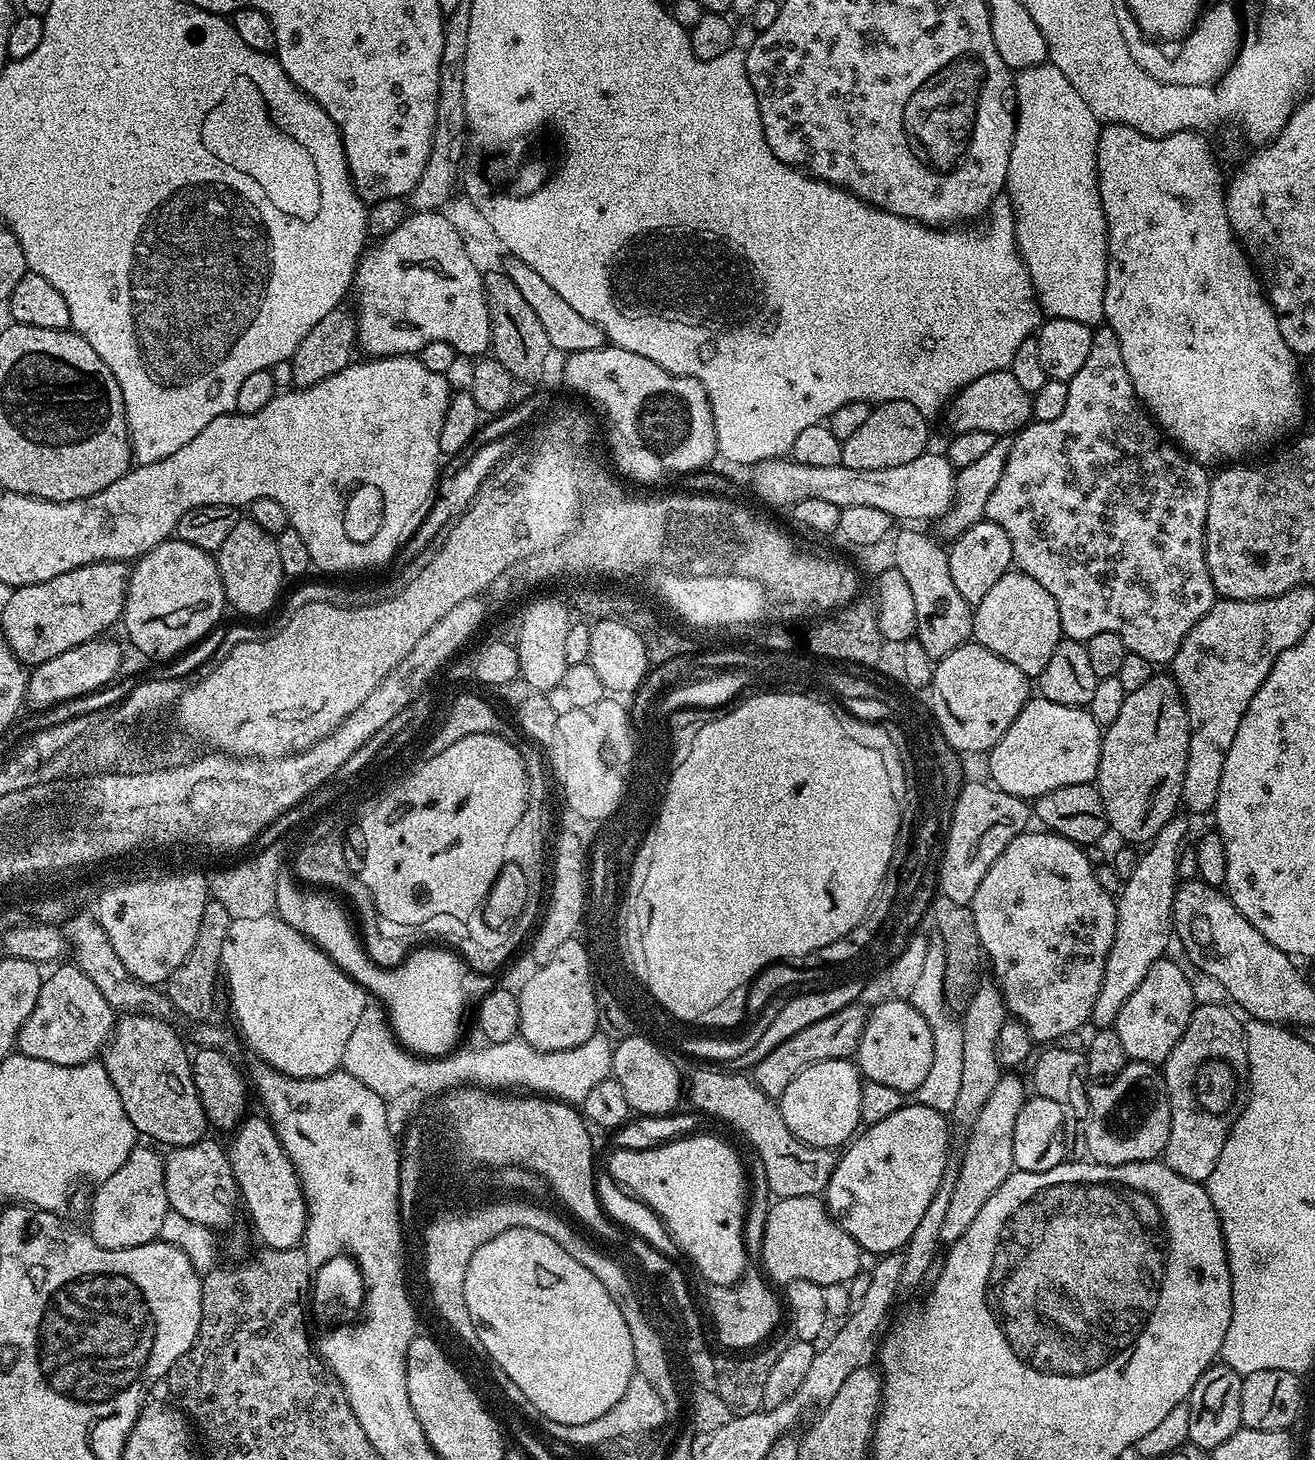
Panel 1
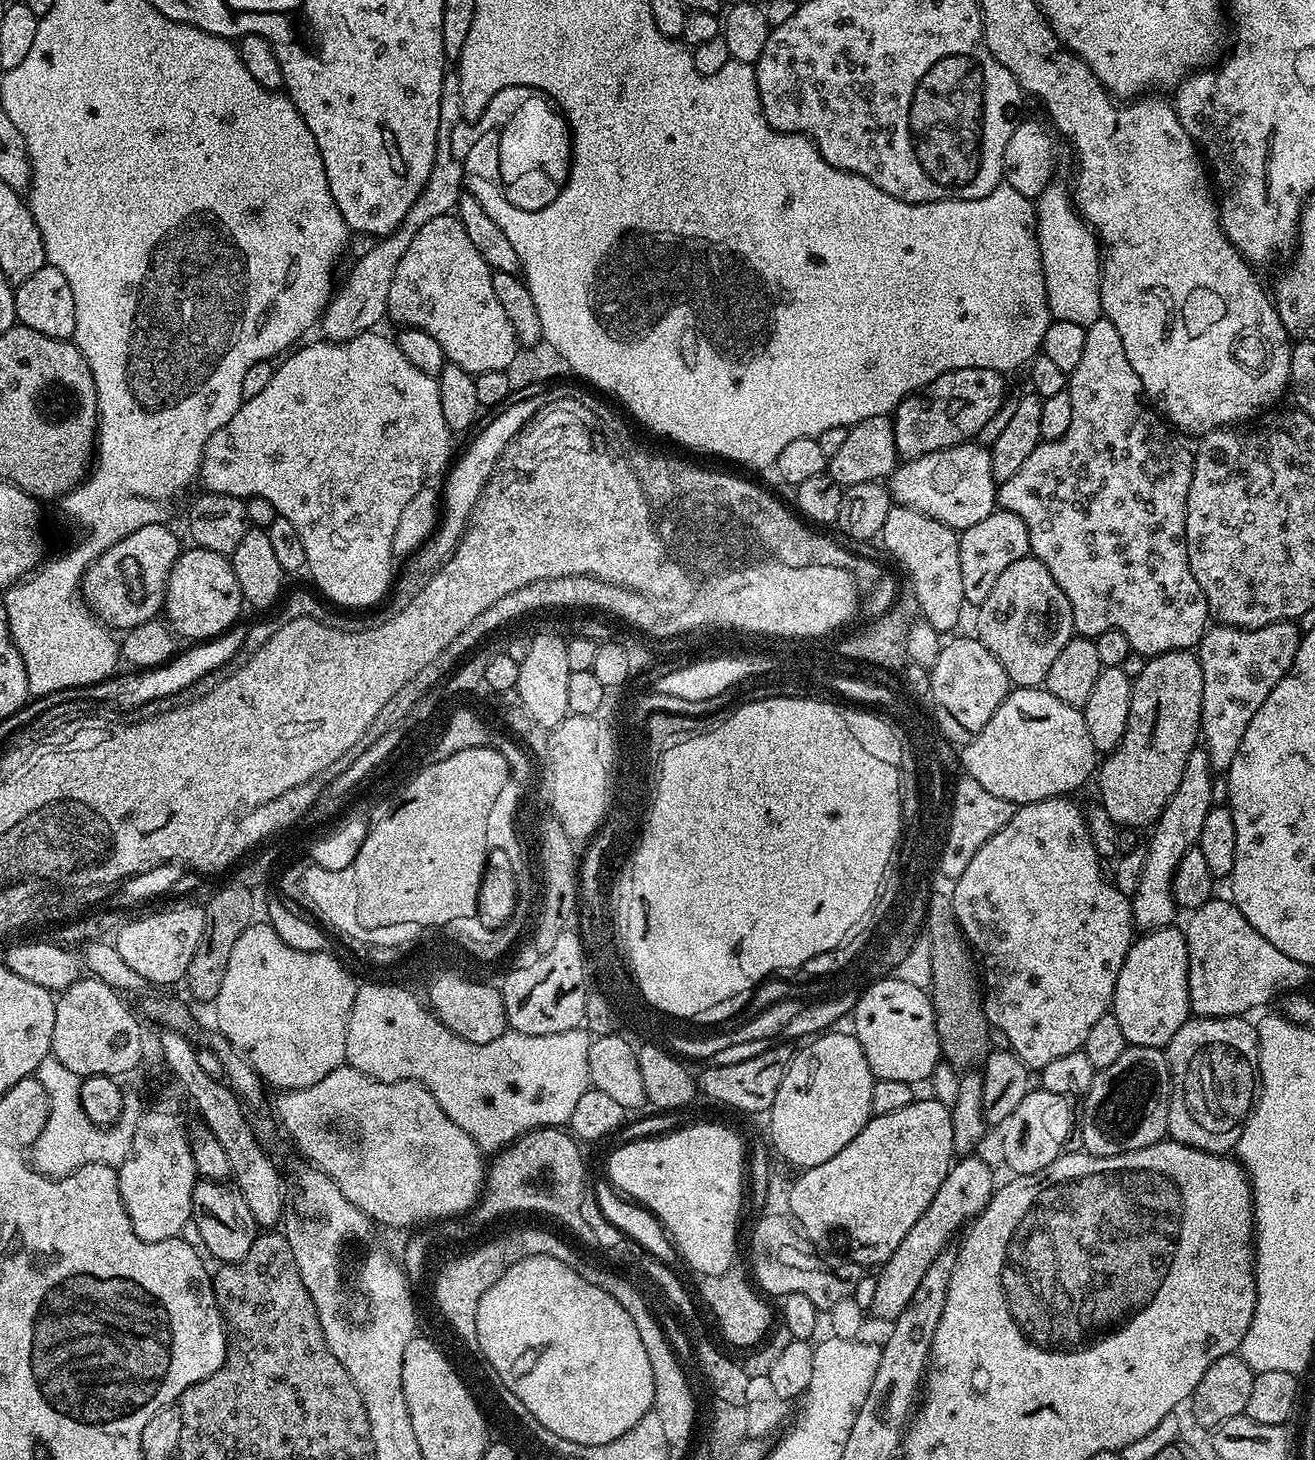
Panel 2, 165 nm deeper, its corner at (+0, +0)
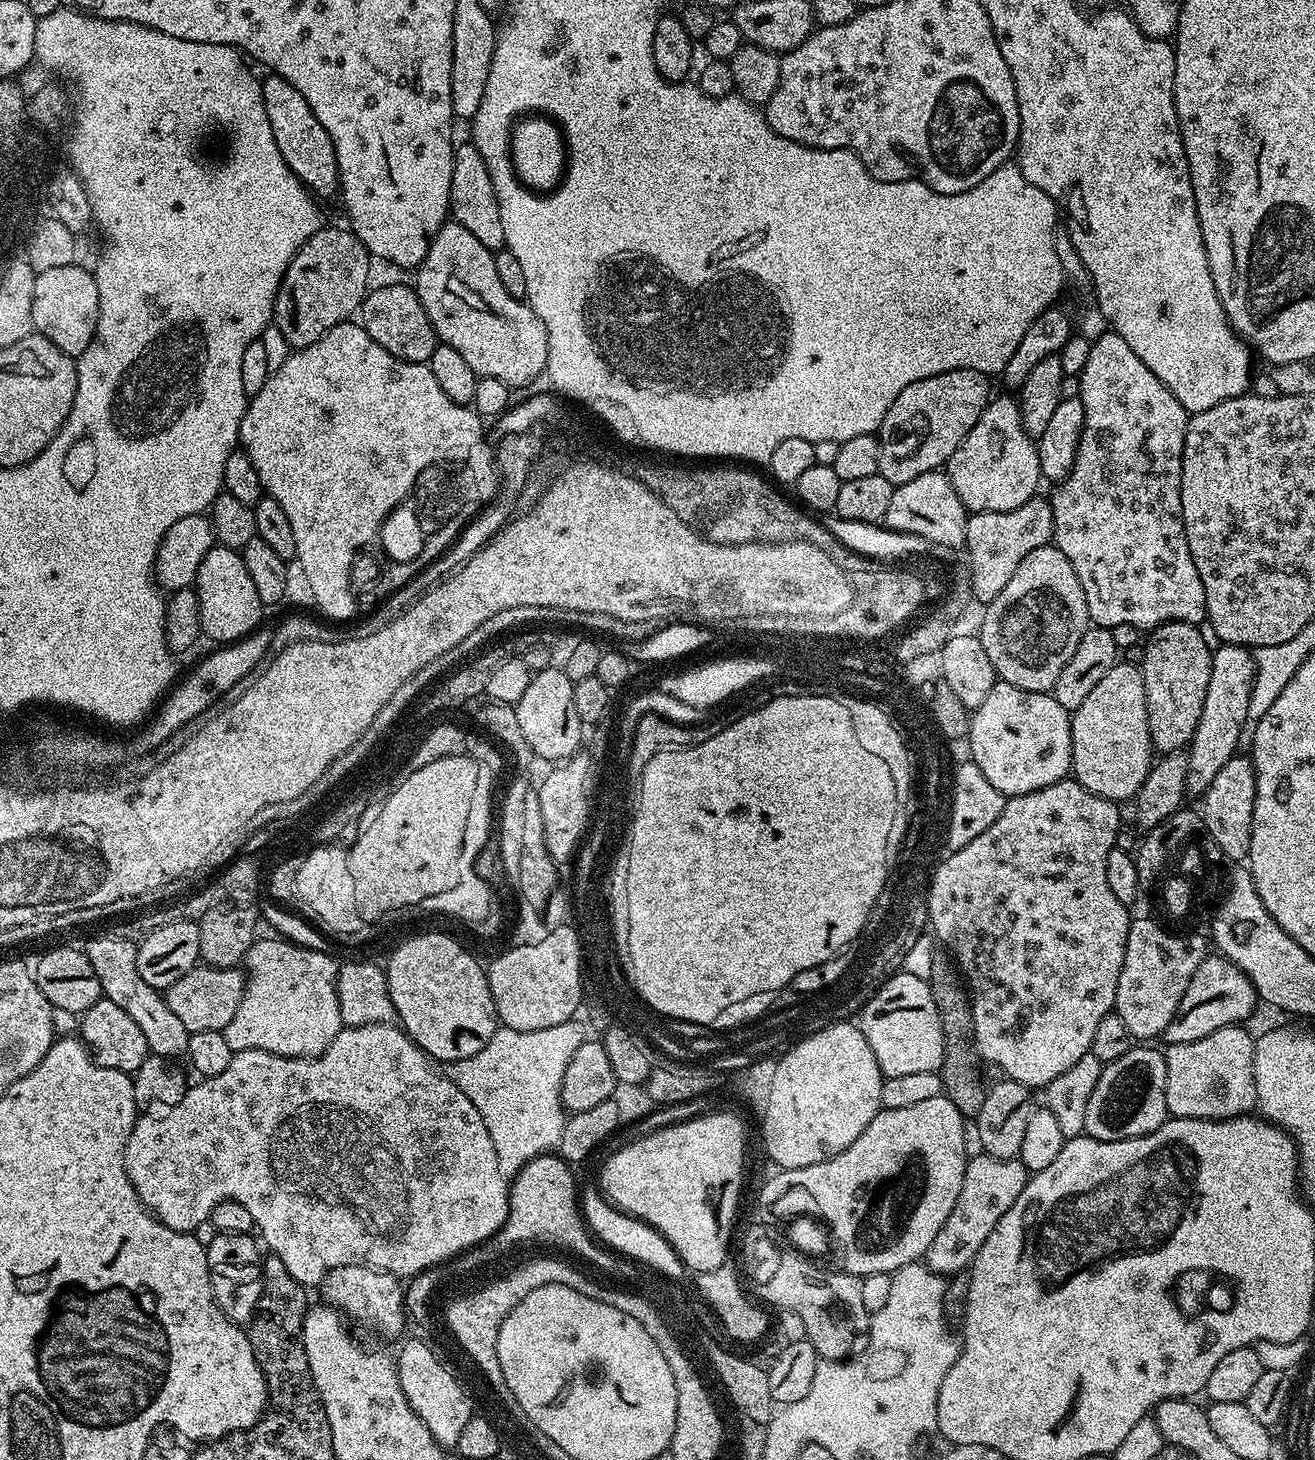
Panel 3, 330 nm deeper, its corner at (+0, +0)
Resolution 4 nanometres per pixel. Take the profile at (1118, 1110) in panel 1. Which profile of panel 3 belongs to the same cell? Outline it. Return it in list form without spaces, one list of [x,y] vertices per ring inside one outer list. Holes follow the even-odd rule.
[[[1134,1046],[1122,1058],[1104,1065],[1086,1106],[1085,1133],[1095,1140],[1138,1138],[1158,1130],[1169,1119],[1166,1106],[1166,1062],[1158,1047]]]

